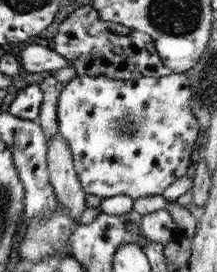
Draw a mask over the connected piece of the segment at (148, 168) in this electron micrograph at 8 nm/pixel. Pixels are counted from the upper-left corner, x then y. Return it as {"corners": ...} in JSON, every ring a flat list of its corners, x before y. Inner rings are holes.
{"corners":[[171,73,167,76,159,78,139,78,139,80,113,80,107,78,105,74,77,74,74,78,69,80,57,97,57,126,58,132,63,136,69,152,71,152,72,168,76,172,77,178,81,184,83,192,88,195,98,196,106,199,112,196,125,195,129,198,136,199,139,197,149,195,161,195,163,189,179,178,185,175,189,161,193,156,197,156,194,152,194,142,197,142,197,135,199,134,199,126,191,114,189,108,189,97,191,97,191,90,189,90,189,78,185,73]]}

